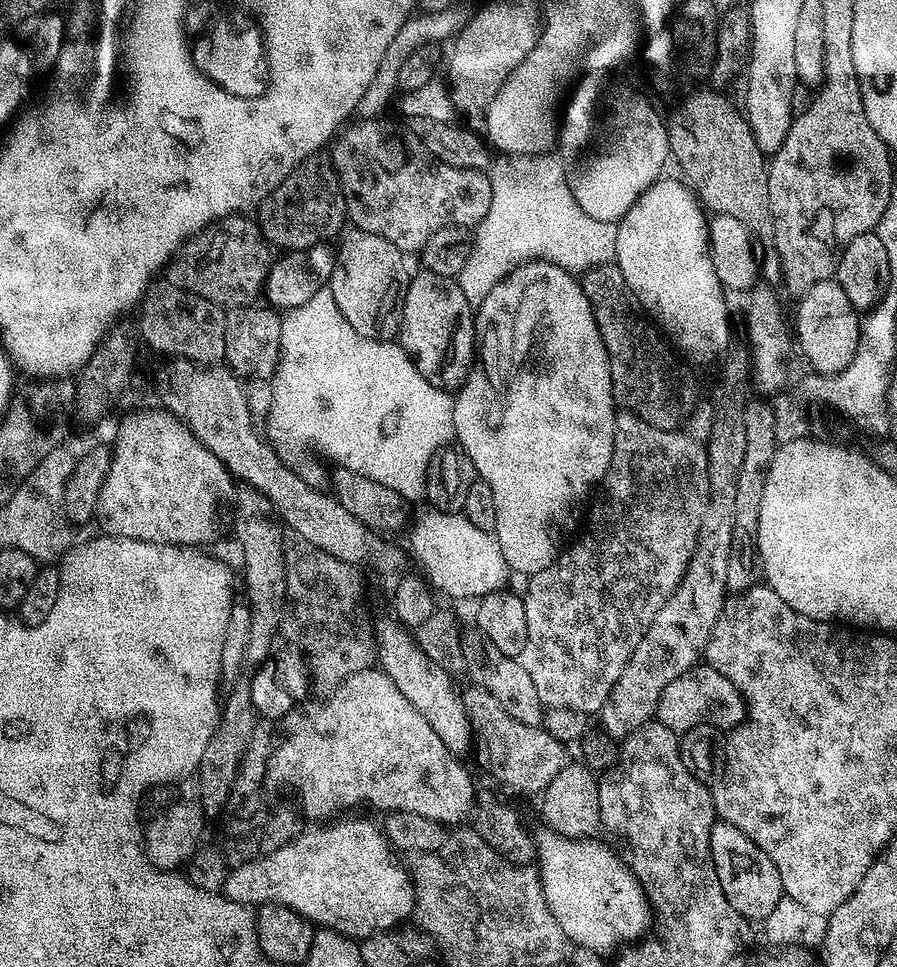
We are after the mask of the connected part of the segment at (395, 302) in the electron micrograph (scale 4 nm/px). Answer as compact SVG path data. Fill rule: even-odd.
M352 230L348 237L345 235L344 249L336 260L336 269L330 272L330 287L334 294L334 302L338 302L338 310L342 310L342 318L354 326L358 334L367 340L391 341L400 330L400 312L404 309L404 299L410 279L410 271L404 265L405 253L400 252L386 238L378 238L378 234L370 234Z

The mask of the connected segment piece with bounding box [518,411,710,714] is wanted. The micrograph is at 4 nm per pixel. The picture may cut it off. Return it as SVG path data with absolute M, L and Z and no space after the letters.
M621 411L614 422L614 450L610 458L610 466L602 481L602 487L599 489L600 497L596 501L594 501L595 499L591 501L592 509L590 509L591 504L587 509L588 525L585 526L584 533L582 533L582 528L579 535L575 537L577 540L573 539L557 556L553 564L546 566L546 570L534 574L527 581L528 592L523 593L526 606L526 646L522 649L522 654L518 659L520 665L526 670L526 674L530 674L531 680L534 681L534 690L538 690L541 705L549 708L564 707L587 714L599 713L602 705L608 700L614 682L618 682L622 670L626 670L626 662L630 662L638 642L642 642L650 622L654 622L654 614L658 614L658 610L662 610L662 606L668 601L670 594L674 594L674 590L682 582L687 564L691 560L691 555L694 554L699 526L702 524L710 494L705 445L701 441L698 442L691 440L688 436L683 436L682 433L683 431L680 430L658 430L654 426L642 422L642 418L638 418L632 412Z

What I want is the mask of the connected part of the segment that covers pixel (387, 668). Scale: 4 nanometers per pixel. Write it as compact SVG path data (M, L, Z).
M403 626L391 627L381 627L377 633L379 667L391 678L394 686L406 694L406 702L410 702L410 706L414 706L414 710L418 710L418 714L430 722L434 734L442 738L442 746L446 746L446 750L452 752L453 756L463 757L463 752L471 746L472 740L474 744L474 731L461 693L456 693L452 685L453 677L439 664L426 658L426 654L422 654L416 645L415 635L409 629Z

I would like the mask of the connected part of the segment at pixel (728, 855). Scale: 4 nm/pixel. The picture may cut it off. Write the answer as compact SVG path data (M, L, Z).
M723 822L713 824L710 830L710 850L726 902L730 902L730 906L734 906L734 910L738 910L746 922L764 922L778 900L785 896L782 878L774 862L770 862L770 858L762 854L762 850L758 850L758 846L754 846L754 842L740 830Z

